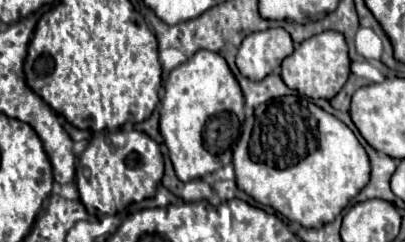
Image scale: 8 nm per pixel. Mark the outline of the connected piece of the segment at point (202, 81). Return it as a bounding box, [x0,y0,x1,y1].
[159,49,245,181]

